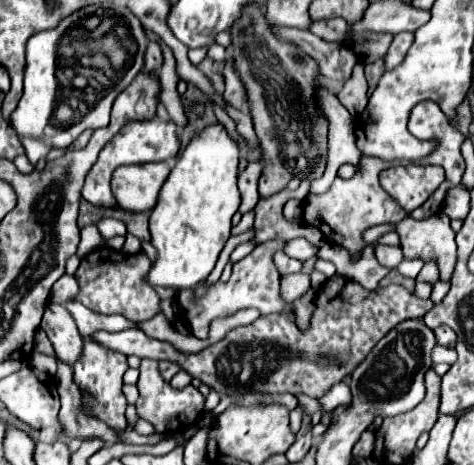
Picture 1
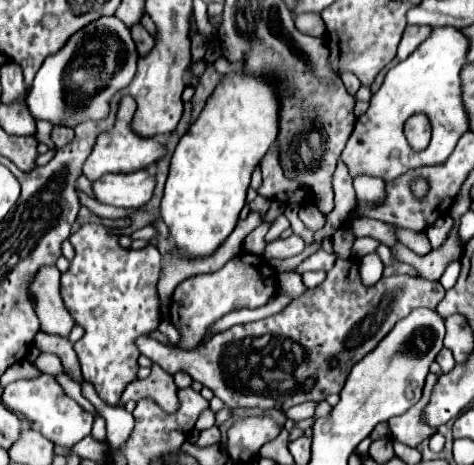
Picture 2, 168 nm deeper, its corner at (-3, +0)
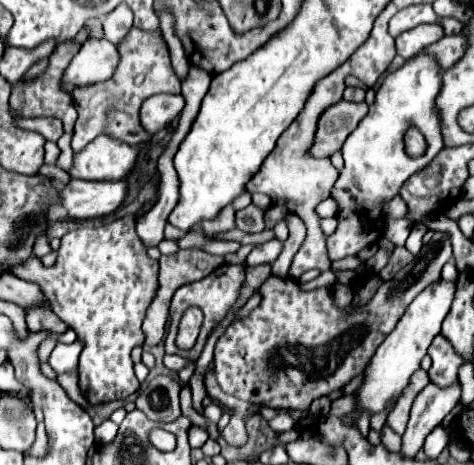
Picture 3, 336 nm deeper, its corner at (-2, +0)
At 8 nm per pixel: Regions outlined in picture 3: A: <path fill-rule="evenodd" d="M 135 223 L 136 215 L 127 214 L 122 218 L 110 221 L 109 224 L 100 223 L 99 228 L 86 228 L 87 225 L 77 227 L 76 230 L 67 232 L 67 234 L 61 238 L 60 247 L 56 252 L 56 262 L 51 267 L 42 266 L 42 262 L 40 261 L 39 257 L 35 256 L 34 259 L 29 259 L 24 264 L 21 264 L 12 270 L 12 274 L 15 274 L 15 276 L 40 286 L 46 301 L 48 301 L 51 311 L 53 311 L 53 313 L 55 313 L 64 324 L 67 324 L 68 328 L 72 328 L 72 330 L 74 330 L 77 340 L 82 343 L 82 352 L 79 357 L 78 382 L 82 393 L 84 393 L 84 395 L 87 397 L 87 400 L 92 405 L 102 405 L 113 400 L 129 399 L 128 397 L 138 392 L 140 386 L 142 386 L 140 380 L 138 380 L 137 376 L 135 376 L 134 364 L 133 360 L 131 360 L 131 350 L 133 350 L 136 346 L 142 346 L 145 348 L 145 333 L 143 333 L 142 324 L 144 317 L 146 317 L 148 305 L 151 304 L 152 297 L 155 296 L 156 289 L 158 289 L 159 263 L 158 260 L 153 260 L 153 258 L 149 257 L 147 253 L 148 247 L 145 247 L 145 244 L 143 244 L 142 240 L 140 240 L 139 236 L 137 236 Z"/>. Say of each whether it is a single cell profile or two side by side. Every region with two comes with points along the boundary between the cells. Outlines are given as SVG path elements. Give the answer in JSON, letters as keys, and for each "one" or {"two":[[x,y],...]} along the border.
{"A":"one"}

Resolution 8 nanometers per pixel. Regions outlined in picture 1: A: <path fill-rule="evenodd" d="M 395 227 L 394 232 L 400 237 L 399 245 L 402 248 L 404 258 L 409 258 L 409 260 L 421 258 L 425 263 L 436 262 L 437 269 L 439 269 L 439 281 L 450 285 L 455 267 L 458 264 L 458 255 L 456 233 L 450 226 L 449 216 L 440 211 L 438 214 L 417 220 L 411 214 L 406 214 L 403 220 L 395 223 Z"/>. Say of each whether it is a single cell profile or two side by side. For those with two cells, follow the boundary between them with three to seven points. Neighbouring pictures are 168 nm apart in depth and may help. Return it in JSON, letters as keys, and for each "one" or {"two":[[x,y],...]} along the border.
{"A":"one"}

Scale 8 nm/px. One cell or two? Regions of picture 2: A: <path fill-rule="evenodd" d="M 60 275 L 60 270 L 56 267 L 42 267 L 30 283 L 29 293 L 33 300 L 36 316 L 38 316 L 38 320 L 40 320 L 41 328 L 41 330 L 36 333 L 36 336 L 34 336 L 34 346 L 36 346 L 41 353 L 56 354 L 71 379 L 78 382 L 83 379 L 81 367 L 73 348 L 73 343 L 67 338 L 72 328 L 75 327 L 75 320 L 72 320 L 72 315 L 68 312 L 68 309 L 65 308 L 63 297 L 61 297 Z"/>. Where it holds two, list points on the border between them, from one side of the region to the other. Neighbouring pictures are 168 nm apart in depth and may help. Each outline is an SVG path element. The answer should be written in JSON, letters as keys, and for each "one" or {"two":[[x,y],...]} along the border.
{"A":{"two":[[41,328],[49,334],[66,337]]}}

